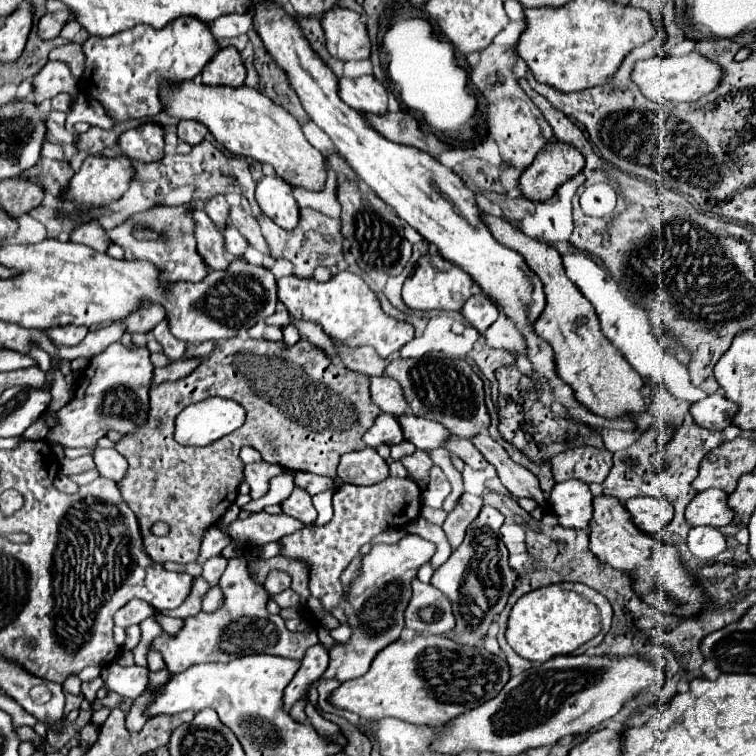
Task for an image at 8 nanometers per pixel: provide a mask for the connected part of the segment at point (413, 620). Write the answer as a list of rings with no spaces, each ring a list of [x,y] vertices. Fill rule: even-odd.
[[[412,579],[412,599],[404,615],[408,629],[428,631],[432,635],[442,635],[456,625],[452,605],[446,595],[418,579]]]

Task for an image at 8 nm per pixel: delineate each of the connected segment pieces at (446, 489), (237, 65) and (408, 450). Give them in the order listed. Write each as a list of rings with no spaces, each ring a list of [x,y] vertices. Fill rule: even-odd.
[[[436,465],[430,471],[430,483],[422,493],[422,503],[434,509],[442,509],[444,499],[450,495],[450,483],[446,479],[446,475],[442,473],[442,469]]]
[[[234,47],[220,49],[216,57],[204,67],[202,71],[202,83],[204,85],[228,85],[228,87],[240,87],[244,85],[246,69],[240,59],[240,53]]]
[[[404,440],[402,443],[398,444],[398,445],[391,446],[390,457],[394,461],[399,461],[399,460],[401,460],[402,457],[404,457],[406,455],[411,455],[415,451],[416,451],[415,445]]]

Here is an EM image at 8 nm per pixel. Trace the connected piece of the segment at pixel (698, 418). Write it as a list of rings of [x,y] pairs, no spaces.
[[[714,393],[714,395],[708,395],[706,399],[698,401],[692,405],[692,415],[694,415],[694,421],[706,429],[726,429],[734,415],[738,413],[738,405],[724,399],[724,395],[720,393]]]

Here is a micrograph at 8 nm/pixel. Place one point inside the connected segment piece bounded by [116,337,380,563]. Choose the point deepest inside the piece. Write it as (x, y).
(301, 406)

